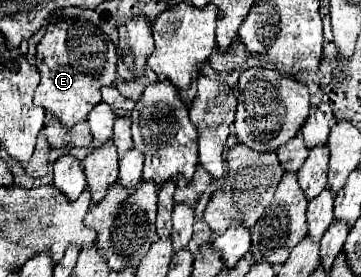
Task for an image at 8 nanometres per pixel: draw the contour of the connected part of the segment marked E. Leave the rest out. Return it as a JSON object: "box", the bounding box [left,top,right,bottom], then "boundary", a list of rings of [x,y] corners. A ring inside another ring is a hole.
{"box":[35,19,117,127],"boundary":[[[53,19],[47,25],[43,39],[37,45],[37,69],[41,73],[41,83],[35,89],[35,105],[49,109],[61,119],[63,127],[77,125],[87,119],[87,113],[101,101],[101,87],[111,85],[117,79],[117,53],[113,41],[87,19]]]}

